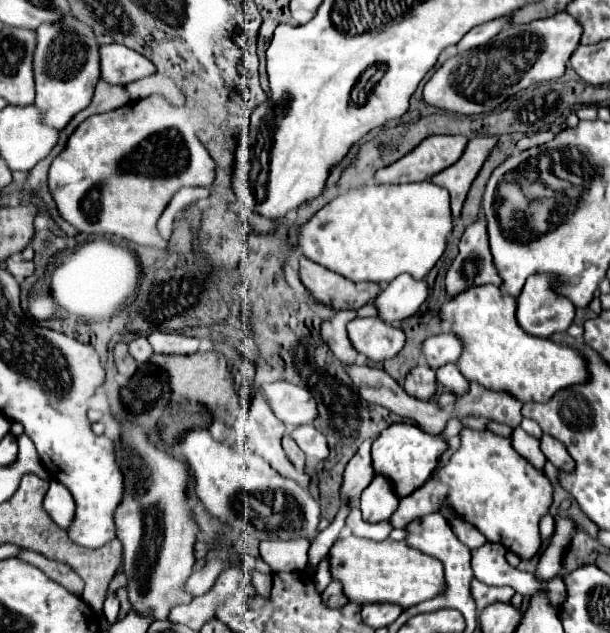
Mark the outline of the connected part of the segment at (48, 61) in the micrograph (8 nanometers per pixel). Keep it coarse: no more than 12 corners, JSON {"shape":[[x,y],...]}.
{"shape":[[75,17],[37,29],[35,107],[61,131],[91,103],[99,45]]}

